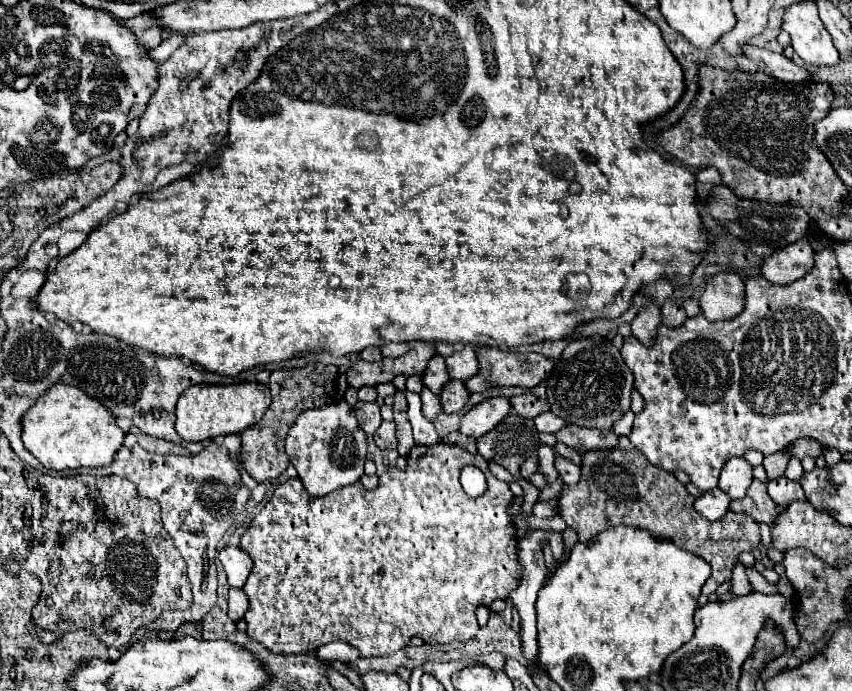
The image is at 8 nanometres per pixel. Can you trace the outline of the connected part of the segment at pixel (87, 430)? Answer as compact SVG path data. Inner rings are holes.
M55 384L51 386L35 404L29 408L23 416L23 444L25 448L49 470L79 470L83 468L95 468L95 466L109 466L113 462L113 456L123 446L125 432L117 426L115 416L95 398L87 396L83 390L67 384Z

